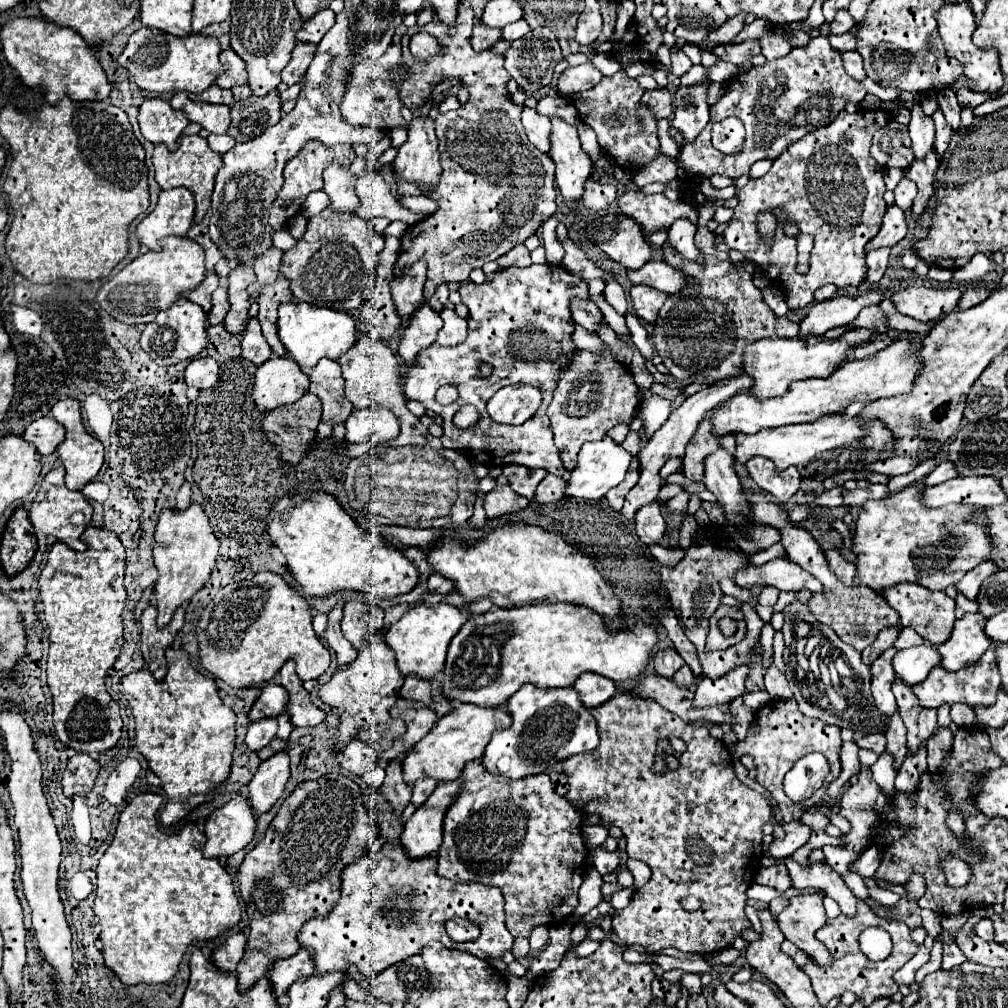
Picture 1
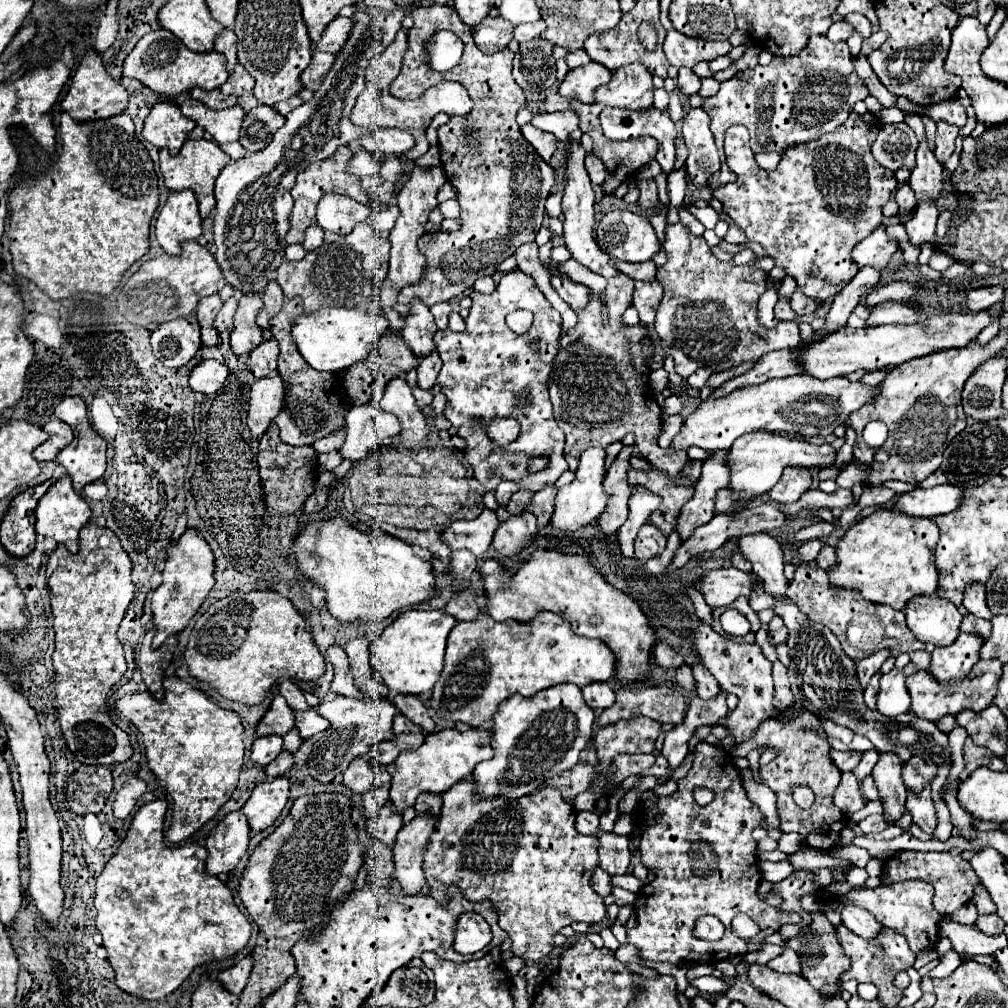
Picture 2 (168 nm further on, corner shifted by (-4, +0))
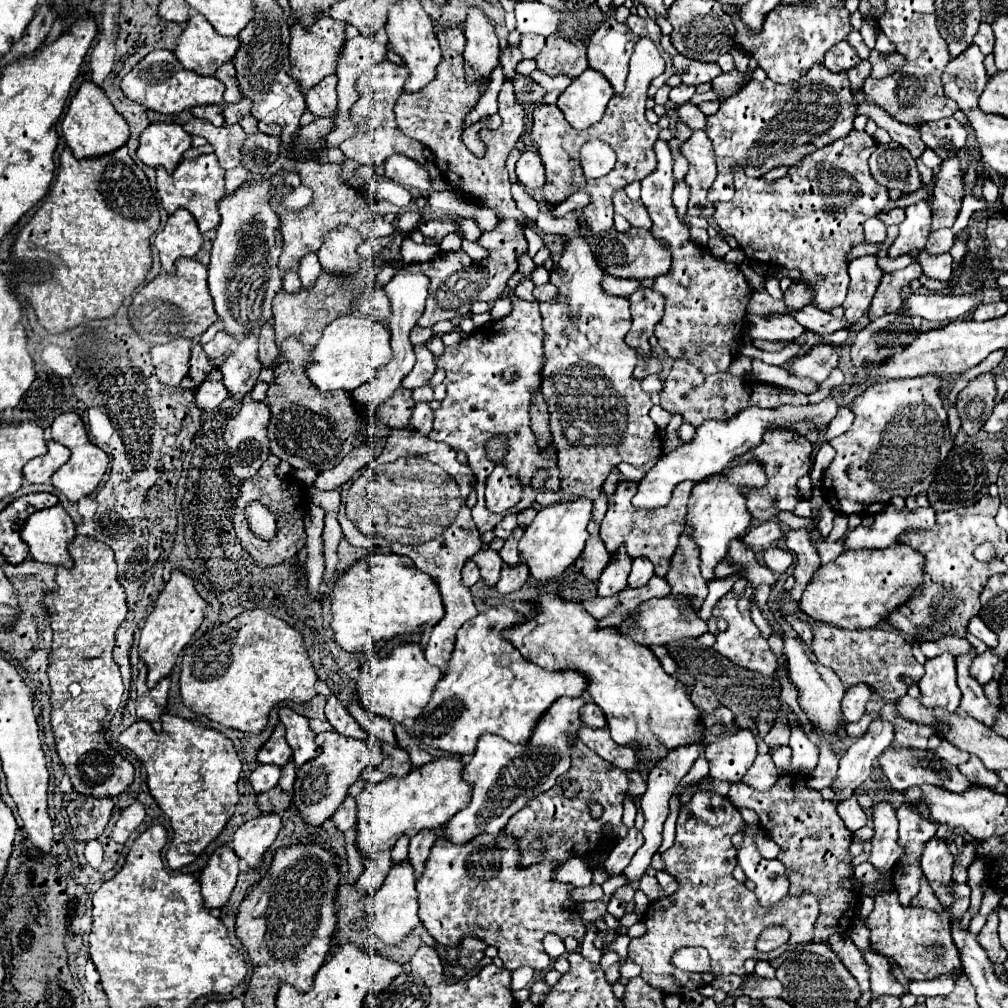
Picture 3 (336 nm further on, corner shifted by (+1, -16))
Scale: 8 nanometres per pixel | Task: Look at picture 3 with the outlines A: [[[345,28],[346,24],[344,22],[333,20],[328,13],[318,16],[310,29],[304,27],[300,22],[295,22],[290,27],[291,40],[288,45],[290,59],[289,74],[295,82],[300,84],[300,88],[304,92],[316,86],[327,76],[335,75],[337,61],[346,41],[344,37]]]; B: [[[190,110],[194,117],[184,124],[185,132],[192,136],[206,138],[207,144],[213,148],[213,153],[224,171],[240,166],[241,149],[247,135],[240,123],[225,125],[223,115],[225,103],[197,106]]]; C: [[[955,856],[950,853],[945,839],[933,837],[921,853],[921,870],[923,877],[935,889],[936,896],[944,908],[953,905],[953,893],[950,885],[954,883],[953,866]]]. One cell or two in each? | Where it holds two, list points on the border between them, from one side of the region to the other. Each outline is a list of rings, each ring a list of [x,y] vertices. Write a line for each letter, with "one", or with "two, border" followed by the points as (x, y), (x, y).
A: one
B: two, border (194, 117), (207, 119), (214, 125), (224, 125)
C: one

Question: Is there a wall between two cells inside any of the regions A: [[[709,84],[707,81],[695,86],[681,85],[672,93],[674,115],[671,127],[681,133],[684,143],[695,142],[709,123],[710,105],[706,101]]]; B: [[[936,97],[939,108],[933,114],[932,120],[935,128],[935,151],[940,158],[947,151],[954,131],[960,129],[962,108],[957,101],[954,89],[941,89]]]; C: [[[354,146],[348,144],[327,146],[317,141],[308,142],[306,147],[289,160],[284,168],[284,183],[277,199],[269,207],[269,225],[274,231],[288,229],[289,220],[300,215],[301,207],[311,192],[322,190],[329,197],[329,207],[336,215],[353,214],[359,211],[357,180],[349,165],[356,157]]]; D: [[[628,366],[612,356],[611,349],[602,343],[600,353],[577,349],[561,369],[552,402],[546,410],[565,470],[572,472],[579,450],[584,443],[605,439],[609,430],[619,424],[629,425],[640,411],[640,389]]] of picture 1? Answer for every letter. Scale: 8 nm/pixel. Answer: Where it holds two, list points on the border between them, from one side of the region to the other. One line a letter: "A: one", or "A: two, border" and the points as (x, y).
A: one
B: two, border (938, 108), (945, 122), (953, 131)
C: two, border (348, 167), (333, 162), (321, 175), (323, 181), (322, 188)
D: one

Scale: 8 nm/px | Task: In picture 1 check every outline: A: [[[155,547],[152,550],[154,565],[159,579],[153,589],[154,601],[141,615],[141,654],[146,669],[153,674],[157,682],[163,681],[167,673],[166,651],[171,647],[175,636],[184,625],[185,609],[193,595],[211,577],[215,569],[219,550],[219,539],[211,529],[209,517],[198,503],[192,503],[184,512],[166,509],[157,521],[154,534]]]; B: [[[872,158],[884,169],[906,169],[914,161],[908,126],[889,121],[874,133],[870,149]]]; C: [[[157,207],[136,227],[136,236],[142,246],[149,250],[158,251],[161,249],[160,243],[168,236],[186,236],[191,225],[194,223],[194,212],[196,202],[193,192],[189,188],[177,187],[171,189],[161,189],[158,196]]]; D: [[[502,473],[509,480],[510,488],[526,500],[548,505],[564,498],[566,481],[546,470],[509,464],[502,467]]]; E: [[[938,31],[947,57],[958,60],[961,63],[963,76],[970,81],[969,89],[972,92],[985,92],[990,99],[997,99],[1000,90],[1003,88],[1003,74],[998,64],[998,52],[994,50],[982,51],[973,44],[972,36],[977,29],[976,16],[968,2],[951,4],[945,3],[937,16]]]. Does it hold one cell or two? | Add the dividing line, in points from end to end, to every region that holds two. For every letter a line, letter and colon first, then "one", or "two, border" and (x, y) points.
A: two, border (152, 603), (157, 613), (155, 623), (160, 628), (170, 621), (180, 606), (183, 607)
B: one
C: one
D: two, border (547, 473), (538, 482), (533, 491), (534, 500)
E: one

